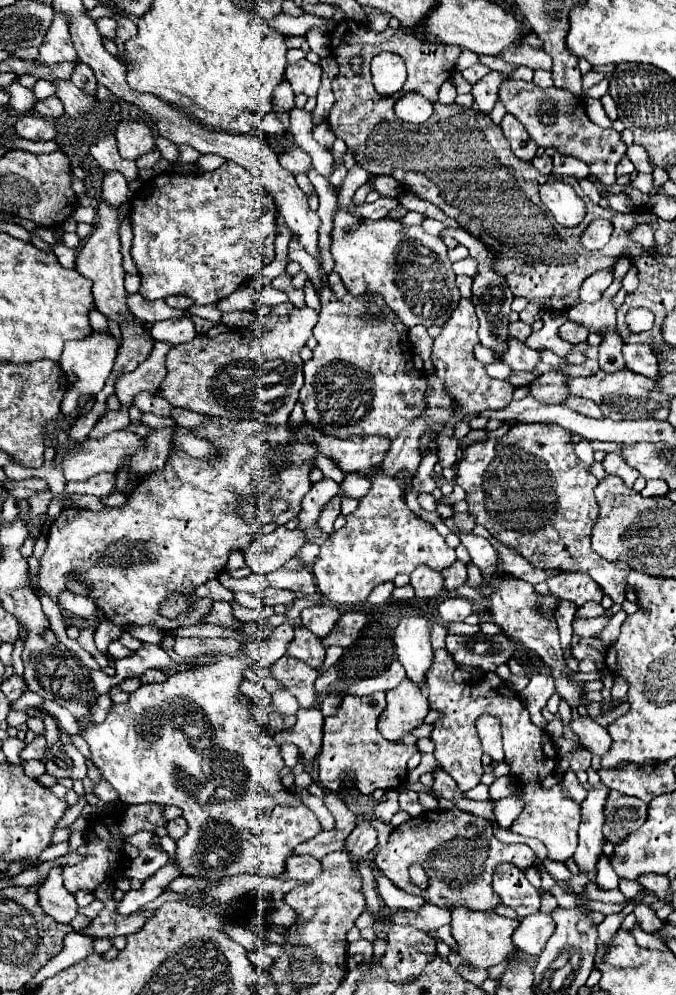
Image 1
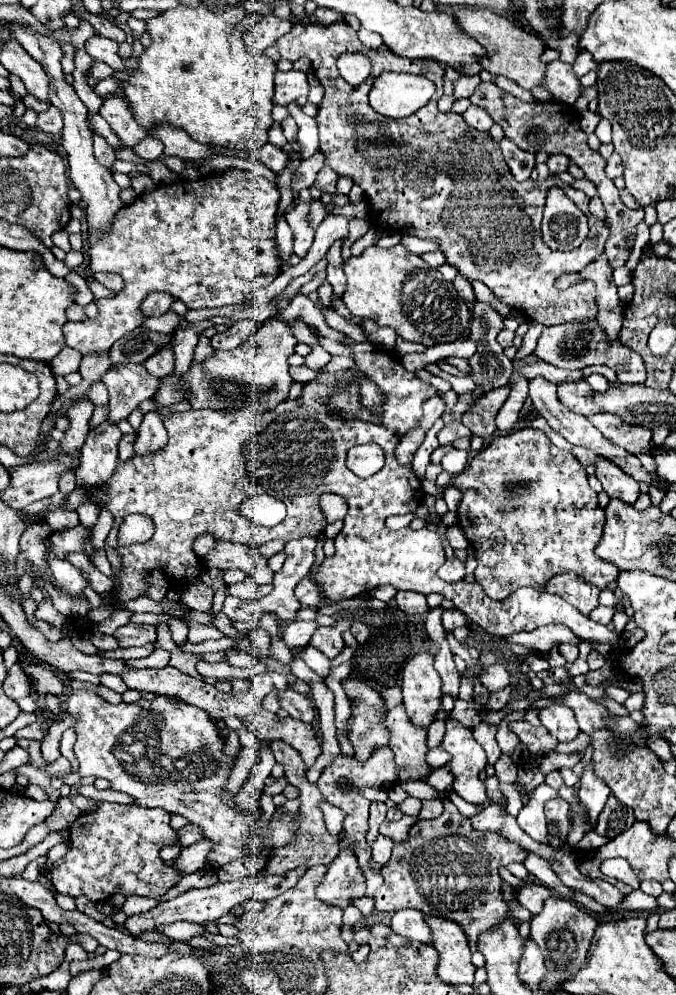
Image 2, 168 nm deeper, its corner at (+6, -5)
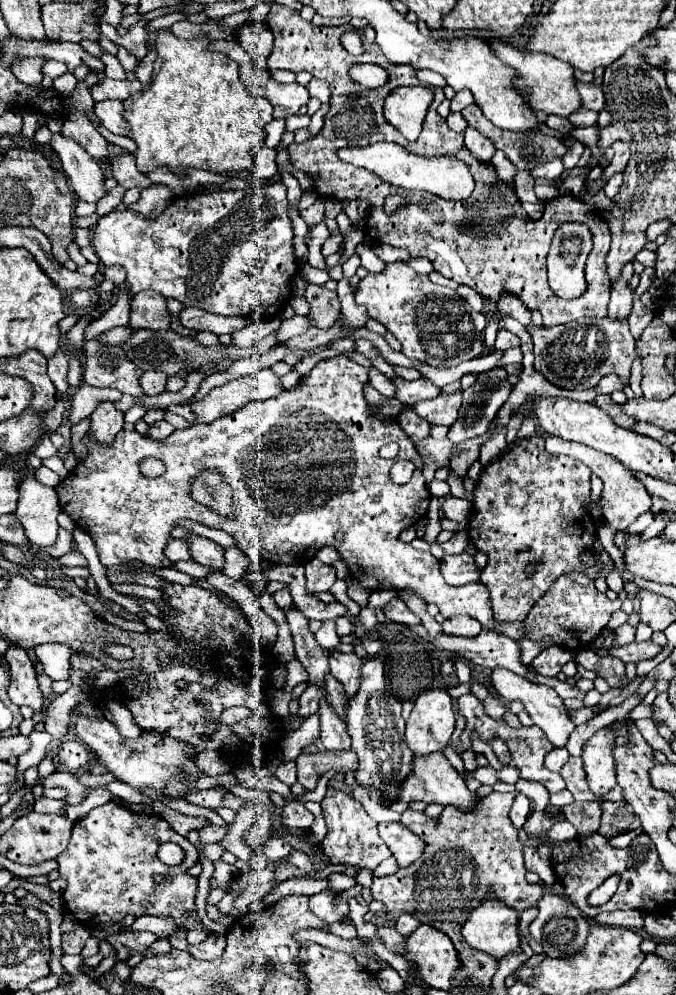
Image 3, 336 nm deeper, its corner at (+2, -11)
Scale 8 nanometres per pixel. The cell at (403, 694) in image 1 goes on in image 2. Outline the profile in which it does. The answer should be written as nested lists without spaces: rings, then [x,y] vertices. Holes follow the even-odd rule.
[[[397,705],[387,713],[383,723],[389,731],[389,749],[395,753],[397,767],[401,767],[399,781],[409,777],[425,779],[433,769],[425,761],[427,731],[405,715],[405,705]]]

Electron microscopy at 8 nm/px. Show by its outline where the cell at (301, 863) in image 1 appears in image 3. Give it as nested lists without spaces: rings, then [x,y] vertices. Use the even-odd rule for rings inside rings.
[[[332,873],[328,877],[328,888],[333,891],[347,890],[355,885],[356,880],[345,874]]]

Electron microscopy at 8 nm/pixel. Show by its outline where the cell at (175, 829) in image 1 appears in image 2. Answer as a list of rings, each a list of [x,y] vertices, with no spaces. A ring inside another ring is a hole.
[[[185,825],[177,831],[177,845],[179,847],[187,847],[201,841],[201,829],[193,827],[193,825]]]

